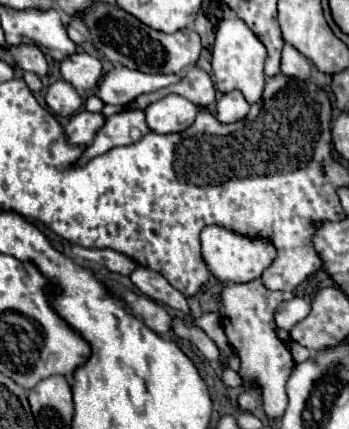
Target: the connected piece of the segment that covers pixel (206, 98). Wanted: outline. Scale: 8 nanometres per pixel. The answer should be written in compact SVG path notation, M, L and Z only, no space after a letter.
M195 67L193 71L189 71L179 83L163 89L163 91L157 91L153 93L151 97L145 97L145 105L149 105L151 101L157 101L161 99L163 95L169 95L169 93L177 93L177 95L183 95L185 99L189 99L191 103L199 105L199 107L209 107L215 103L215 87L213 87L213 81L211 77Z

